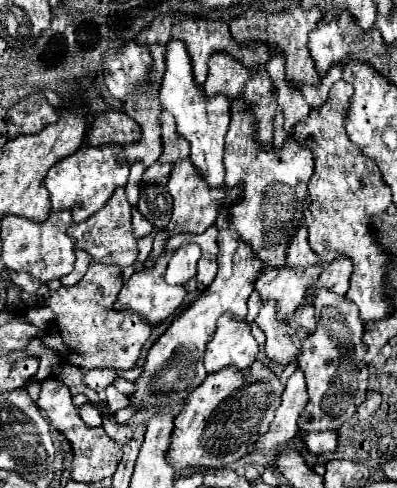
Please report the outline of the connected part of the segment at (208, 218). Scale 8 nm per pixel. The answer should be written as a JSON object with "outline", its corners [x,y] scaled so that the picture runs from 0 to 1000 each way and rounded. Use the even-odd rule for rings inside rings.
{"outline":[[[476,324],[436,340],[436,357],[431,357],[421,385],[441,410],[431,451],[456,451],[456,475],[481,475],[481,480],[511,480],[542,455],[557,430],[557,414],[562,418],[587,414],[587,402],[597,402],[592,385],[572,389],[572,381],[547,381],[542,389],[531,389],[521,373],[501,373],[501,357],[491,357],[491,340],[481,340]]]}

